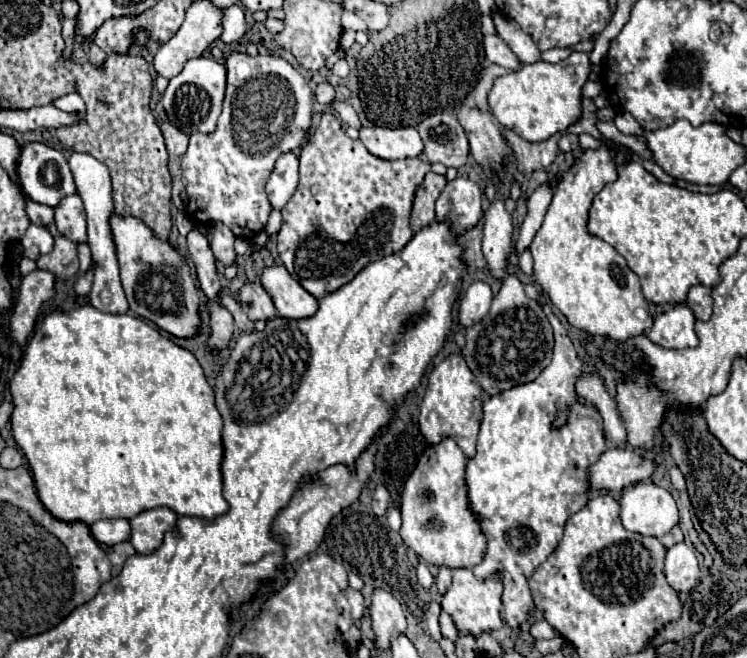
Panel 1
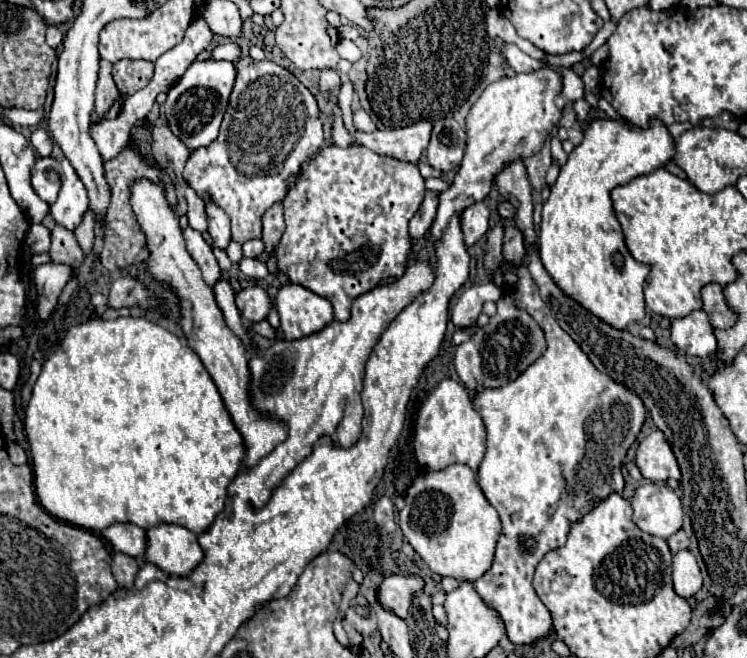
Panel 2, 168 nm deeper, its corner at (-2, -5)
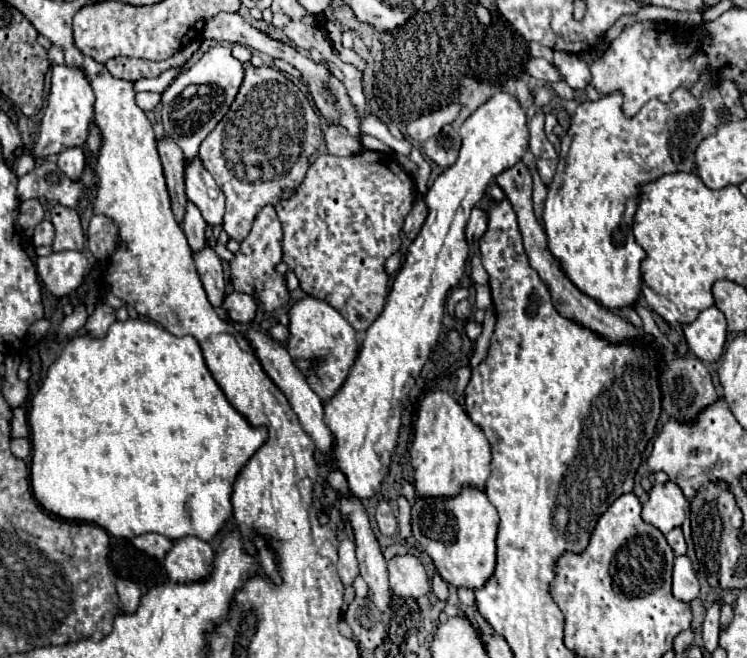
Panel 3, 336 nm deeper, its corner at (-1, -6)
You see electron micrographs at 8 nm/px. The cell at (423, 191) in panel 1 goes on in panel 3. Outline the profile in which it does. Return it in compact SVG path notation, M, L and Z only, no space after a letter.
M423 197L417 199L415 205L413 205L413 209L411 209L411 213L409 213L407 219L405 219L405 225L403 225L403 233L405 233L411 241L419 235L423 223L425 223L425 219L427 219L427 213L429 213L429 209L427 209L427 205L425 205L425 199L423 199Z

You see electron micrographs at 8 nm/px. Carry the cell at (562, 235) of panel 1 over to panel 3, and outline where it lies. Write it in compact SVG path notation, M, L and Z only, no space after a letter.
M677 89L671 103L649 101L639 111L639 115L631 119L621 113L621 103L623 97L619 97L619 93L613 93L601 97L599 101L585 101L577 107L575 117L571 119L571 127L567 131L571 145L565 153L561 153L543 211L543 227L547 233L549 253L559 261L561 271L581 293L595 299L609 311L633 307L641 295L639 265L645 259L645 251L637 245L631 233L639 187L643 183L655 181L665 173L693 171L695 145L699 145L703 137L715 133L717 125L721 125L717 111L723 107L723 99L717 89L703 91L701 99L693 99L687 89Z

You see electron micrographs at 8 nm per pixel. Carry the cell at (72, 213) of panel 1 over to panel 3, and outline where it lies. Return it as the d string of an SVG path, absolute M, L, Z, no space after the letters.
M67 149L67 151L59 153L57 165L71 181L79 181L81 173L83 173L83 167L85 167L85 153L83 153L83 149Z

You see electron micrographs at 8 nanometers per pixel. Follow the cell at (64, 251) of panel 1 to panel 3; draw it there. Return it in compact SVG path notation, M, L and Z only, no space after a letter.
M55 205L51 209L51 221L55 225L53 251L83 251L85 233L75 209Z

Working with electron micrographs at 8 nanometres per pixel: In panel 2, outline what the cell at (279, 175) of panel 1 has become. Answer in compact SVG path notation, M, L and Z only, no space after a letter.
M274 204L272 208L268 208L262 216L262 242L264 242L264 250L260 256L256 256L256 260L266 262L272 254L274 248L280 242L280 236L284 232L284 218L282 218L282 204Z

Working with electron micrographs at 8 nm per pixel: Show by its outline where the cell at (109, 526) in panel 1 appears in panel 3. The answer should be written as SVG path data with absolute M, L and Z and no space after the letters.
M157 533L137 535L137 537L131 539L131 543L133 543L139 551L143 551L143 553L147 553L147 555L151 555L151 557L157 557L157 559L163 559L165 553L167 553L169 547L171 547L171 539L167 539L167 537L163 537L163 535L157 535Z

